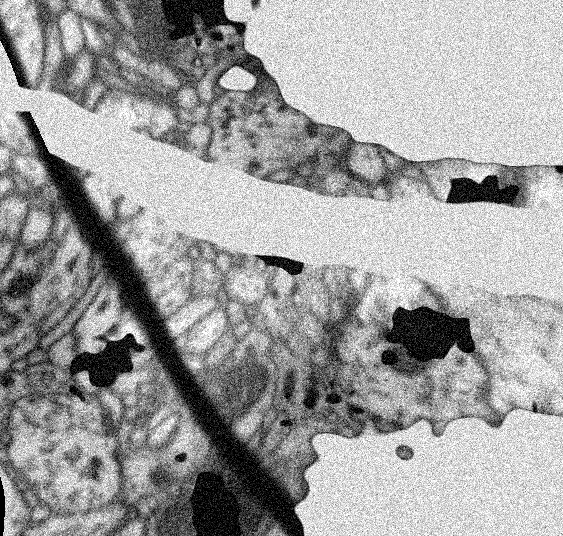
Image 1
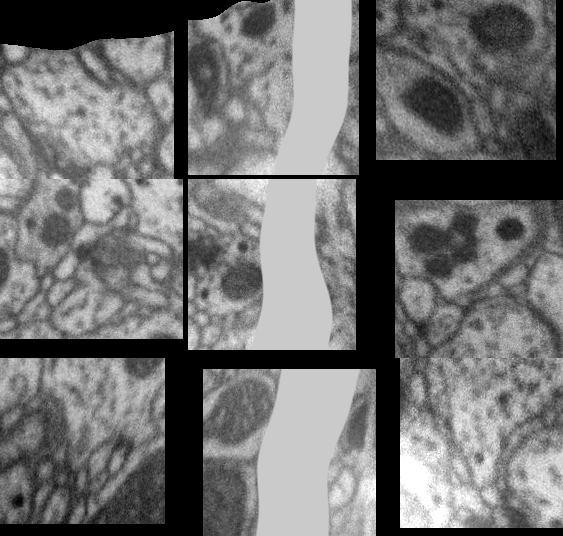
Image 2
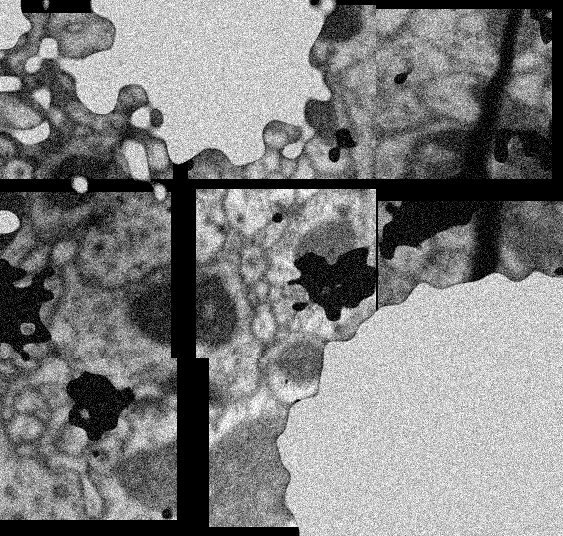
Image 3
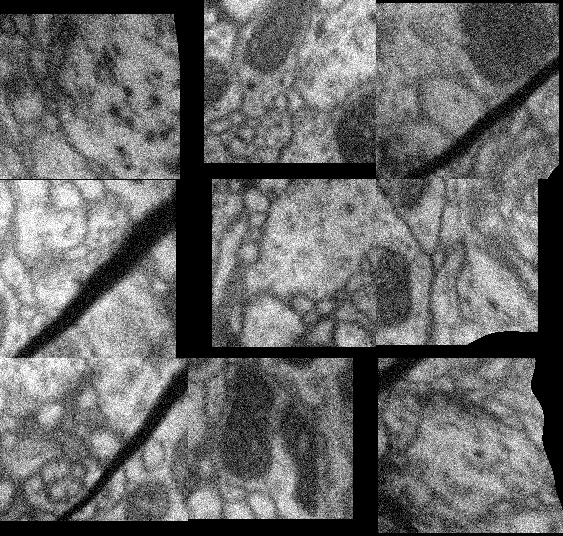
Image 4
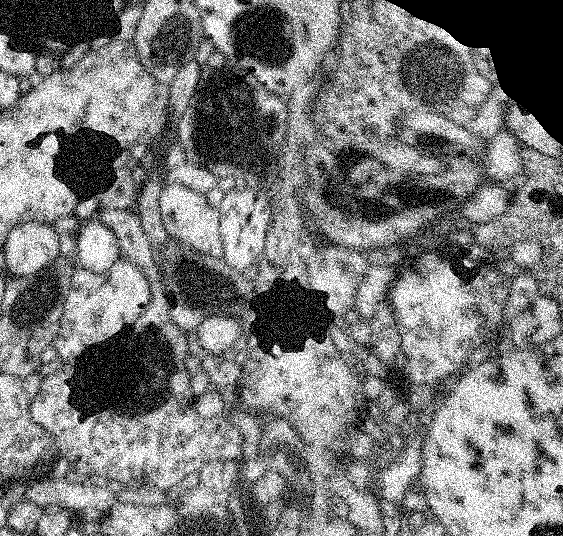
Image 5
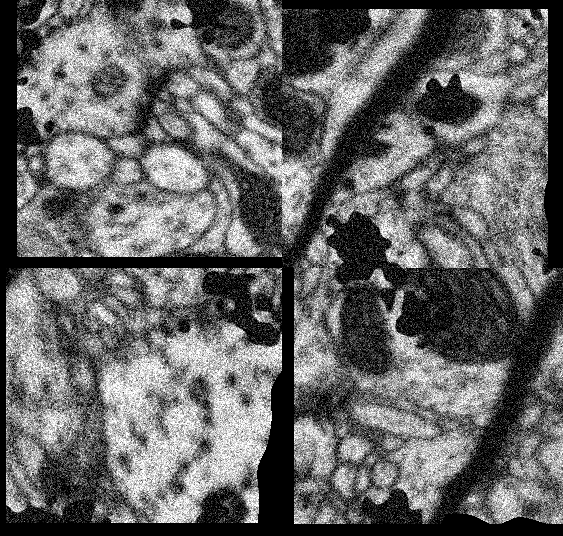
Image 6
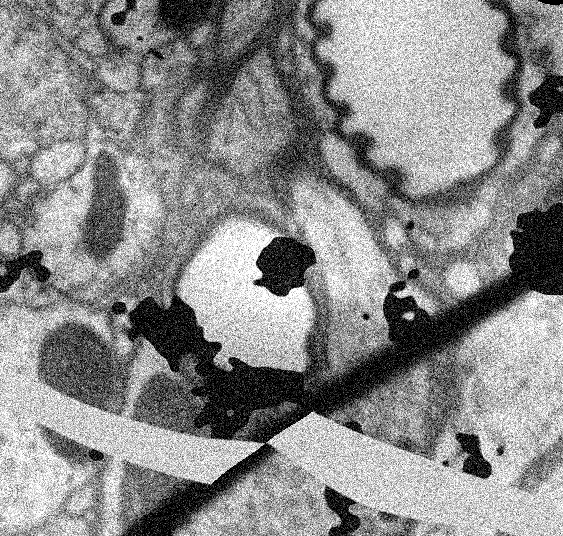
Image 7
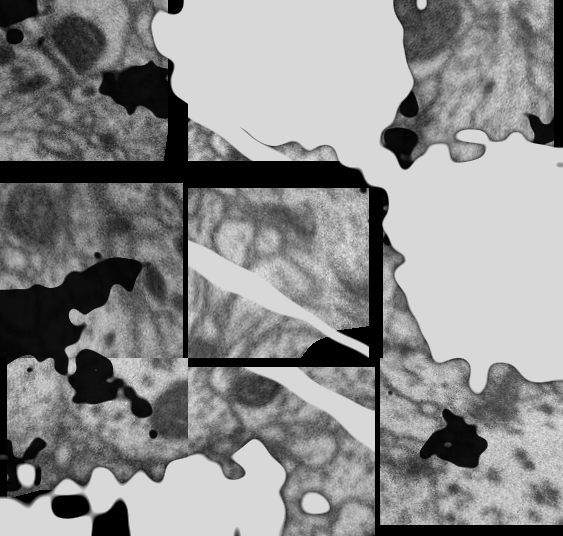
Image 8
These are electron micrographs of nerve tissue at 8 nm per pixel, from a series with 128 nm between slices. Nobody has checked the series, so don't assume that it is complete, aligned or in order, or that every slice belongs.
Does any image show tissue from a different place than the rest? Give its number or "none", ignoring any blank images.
7

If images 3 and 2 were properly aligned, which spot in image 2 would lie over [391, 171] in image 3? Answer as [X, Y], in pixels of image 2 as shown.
[405, 244]

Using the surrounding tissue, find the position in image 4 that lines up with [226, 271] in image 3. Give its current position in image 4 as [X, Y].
[0, 297]

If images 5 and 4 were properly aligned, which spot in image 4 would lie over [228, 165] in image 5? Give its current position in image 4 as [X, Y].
[265, 485]

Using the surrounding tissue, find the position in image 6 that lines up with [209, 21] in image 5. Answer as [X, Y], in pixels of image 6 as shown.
[266, 10]

